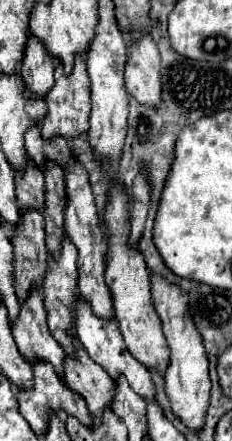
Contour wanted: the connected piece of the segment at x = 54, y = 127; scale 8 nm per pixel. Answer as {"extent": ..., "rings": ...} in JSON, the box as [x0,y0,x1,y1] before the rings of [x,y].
{"extent":[41,55,91,139],"rings":[[[77,55],[73,71],[69,75],[63,71],[61,61],[55,59],[55,85],[45,95],[47,113],[41,119],[41,135],[45,135],[45,137],[63,135],[63,137],[73,139],[73,137],[81,135],[83,131],[87,131],[87,127],[89,127],[89,111],[91,111],[89,93],[91,93],[91,89],[89,89],[89,75],[87,75],[87,67],[85,67],[85,59],[81,55]]]}

